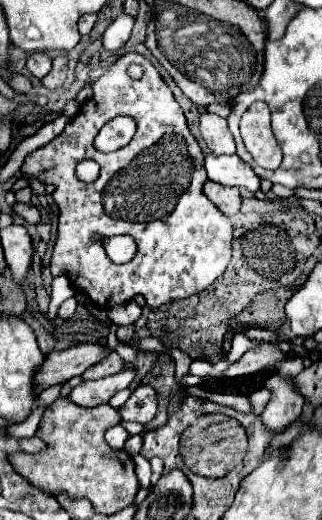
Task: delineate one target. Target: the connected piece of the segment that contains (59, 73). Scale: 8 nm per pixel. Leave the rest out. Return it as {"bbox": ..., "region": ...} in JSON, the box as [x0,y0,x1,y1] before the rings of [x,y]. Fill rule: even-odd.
{"bbox":[41,55,67,89],"region":[[[61,55],[61,57],[55,57],[53,59],[53,67],[51,71],[41,79],[41,83],[49,89],[55,89],[55,87],[61,87],[63,81],[65,81],[65,75],[67,75],[67,57]]]}

